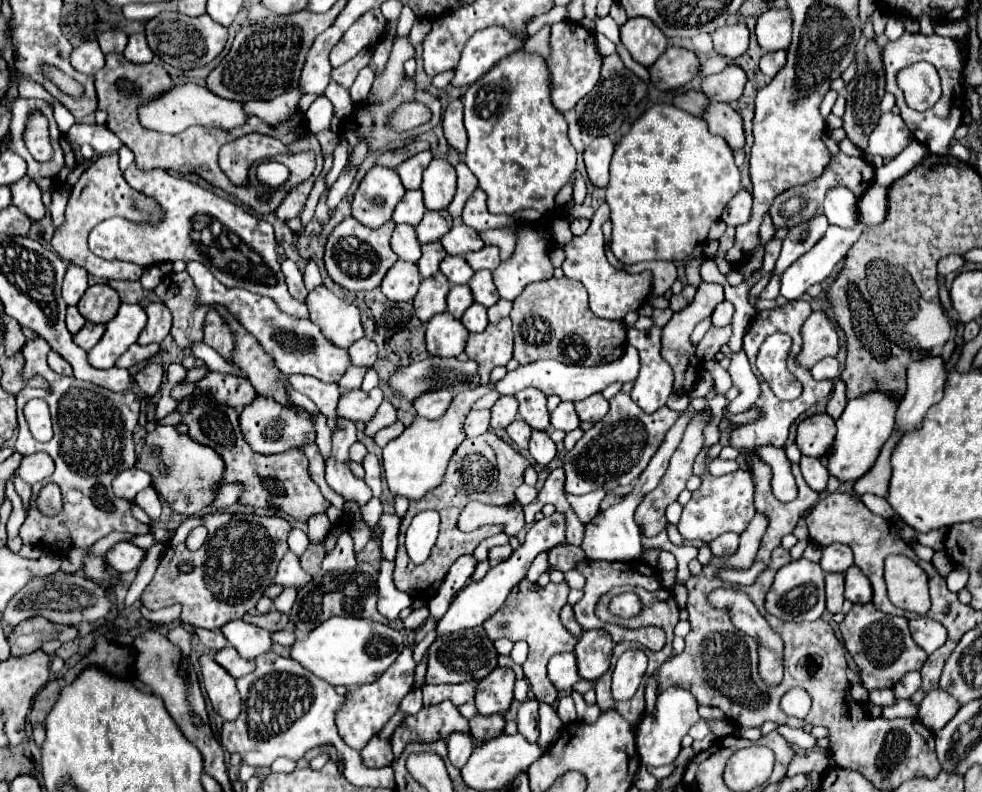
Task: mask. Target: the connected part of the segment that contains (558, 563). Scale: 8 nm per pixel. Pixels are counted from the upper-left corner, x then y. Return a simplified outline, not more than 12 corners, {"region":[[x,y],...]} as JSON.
{"region":[[555,547],[549,565],[563,573],[585,559],[581,547]]}

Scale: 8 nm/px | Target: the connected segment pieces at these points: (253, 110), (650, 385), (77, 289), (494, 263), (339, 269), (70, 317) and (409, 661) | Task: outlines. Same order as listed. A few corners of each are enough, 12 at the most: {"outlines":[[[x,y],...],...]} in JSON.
{"outlines":[[[301,87],[271,101],[247,101],[247,114],[269,125],[285,121],[297,109]],[[661,327],[627,329],[641,355],[631,399],[645,411],[665,407],[673,373],[661,357]],[[69,265],[63,281],[63,299],[77,305],[85,293],[87,271]],[[483,247],[467,253],[467,263],[477,269],[495,271],[499,267],[499,249]],[[353,217],[333,229],[325,267],[349,291],[379,287],[397,255],[393,221]],[[67,307],[67,329],[75,335],[85,325],[77,307]],[[419,637],[369,685],[347,693],[337,713],[341,739],[363,749],[411,691]]]}

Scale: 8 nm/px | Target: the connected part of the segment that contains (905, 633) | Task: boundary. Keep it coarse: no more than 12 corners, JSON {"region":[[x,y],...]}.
{"region":[[853,605],[843,645],[869,691],[919,671],[907,619]]}

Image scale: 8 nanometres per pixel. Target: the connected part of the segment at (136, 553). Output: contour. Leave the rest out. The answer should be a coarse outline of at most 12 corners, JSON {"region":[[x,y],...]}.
{"region":[[117,543],[105,553],[109,567],[129,573],[141,567],[145,551]]}

